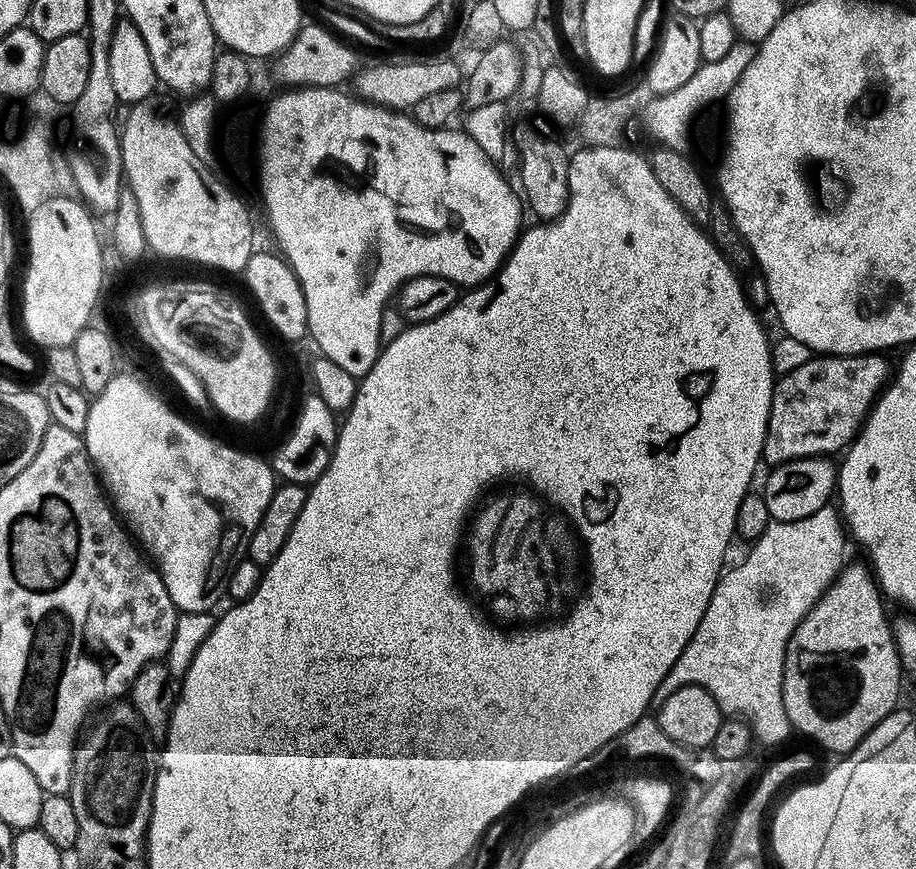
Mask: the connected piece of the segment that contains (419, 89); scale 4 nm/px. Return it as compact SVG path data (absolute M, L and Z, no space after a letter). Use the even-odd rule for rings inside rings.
M436 56L433 60L404 60L401 64L372 64L369 68L361 67L354 77L355 95L365 100L367 104L376 104L380 108L390 108L393 112L410 110L416 103L427 98L430 94L438 94L438 90L450 90L457 87L461 82L460 68L452 60L443 60Z

